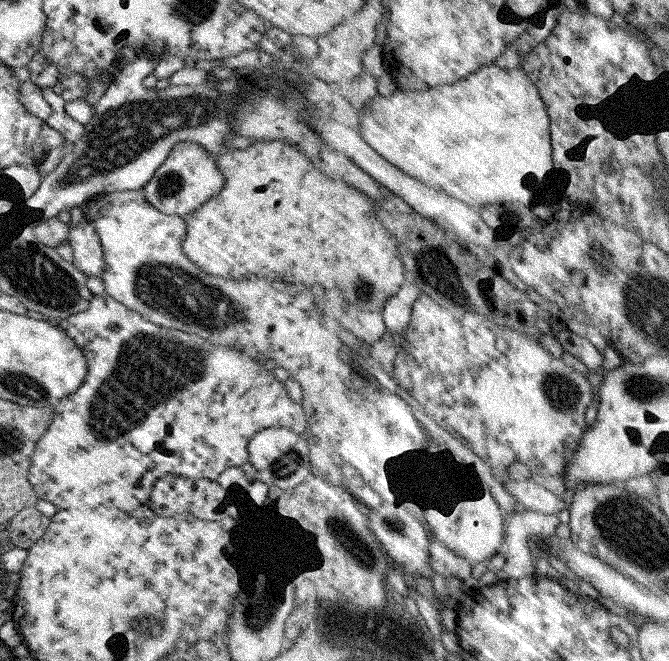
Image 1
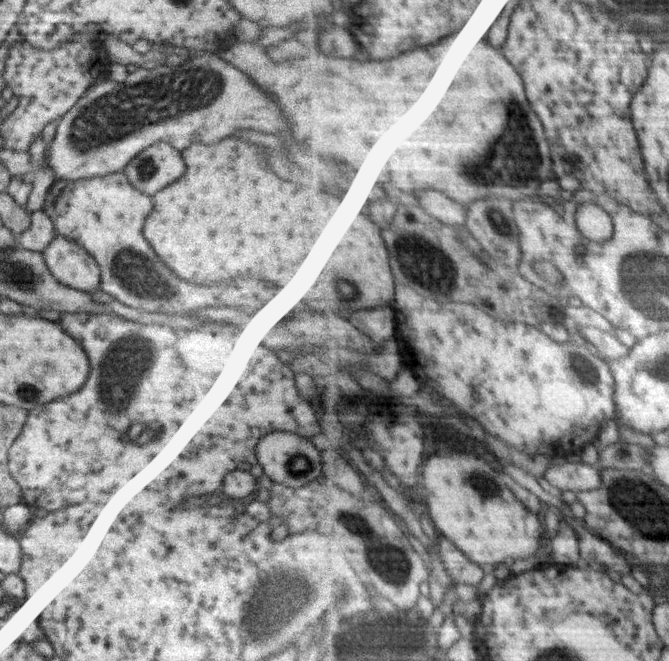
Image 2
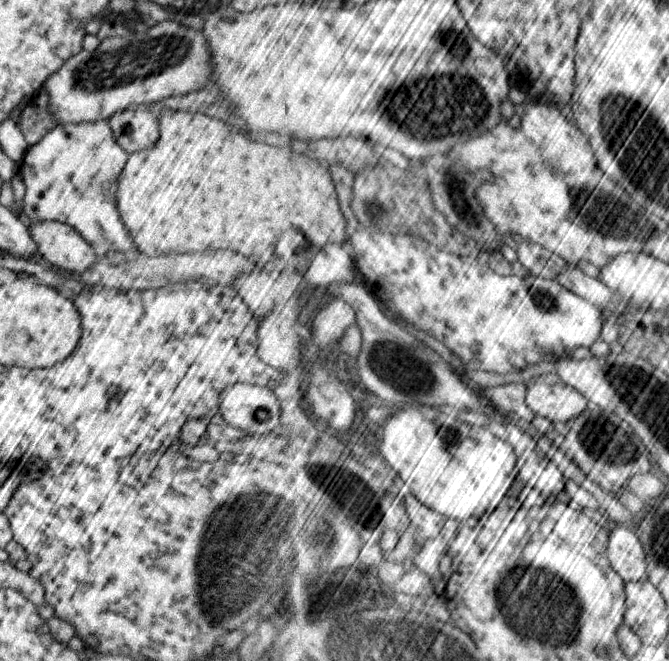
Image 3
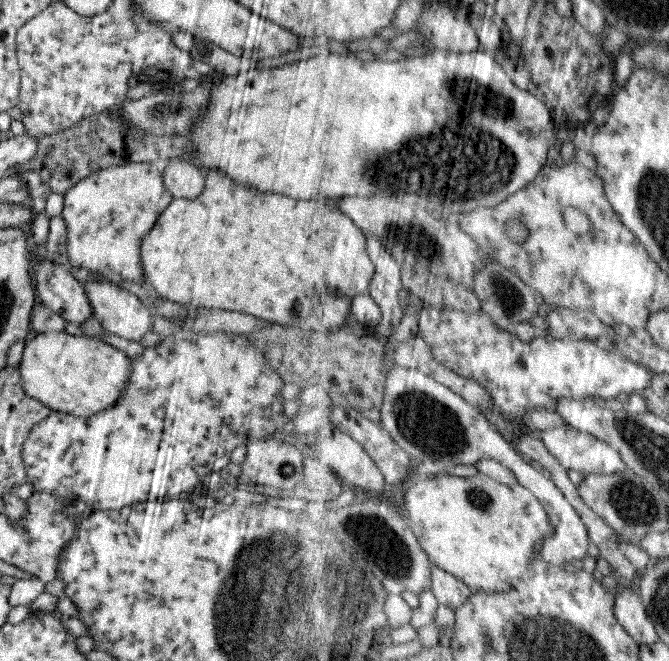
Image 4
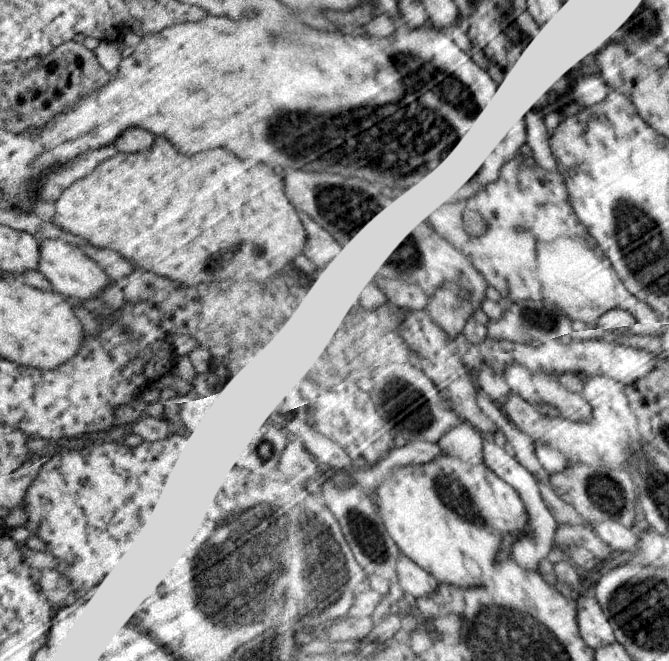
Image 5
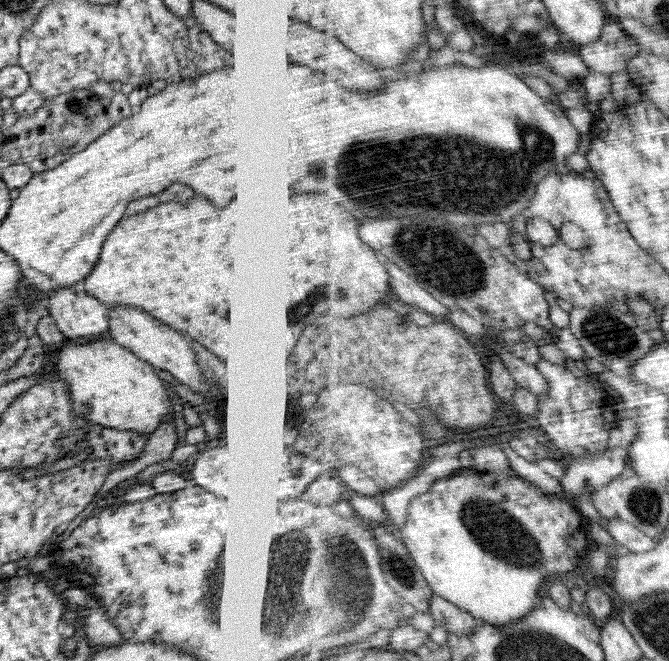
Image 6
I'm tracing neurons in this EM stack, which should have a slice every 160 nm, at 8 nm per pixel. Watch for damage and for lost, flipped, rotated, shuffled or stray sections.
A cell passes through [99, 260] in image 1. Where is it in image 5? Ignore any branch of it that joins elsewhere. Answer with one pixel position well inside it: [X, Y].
[66, 267]

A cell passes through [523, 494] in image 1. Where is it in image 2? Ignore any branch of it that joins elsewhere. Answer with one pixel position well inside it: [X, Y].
[569, 475]

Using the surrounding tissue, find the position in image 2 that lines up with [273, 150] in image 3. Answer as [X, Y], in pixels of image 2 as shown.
[301, 194]

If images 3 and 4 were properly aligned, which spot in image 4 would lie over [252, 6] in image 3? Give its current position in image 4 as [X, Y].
[292, 56]

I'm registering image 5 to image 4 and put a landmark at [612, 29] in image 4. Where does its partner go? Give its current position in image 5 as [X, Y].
[554, 5]

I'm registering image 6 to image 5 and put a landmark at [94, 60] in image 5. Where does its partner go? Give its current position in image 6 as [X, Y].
[124, 105]

